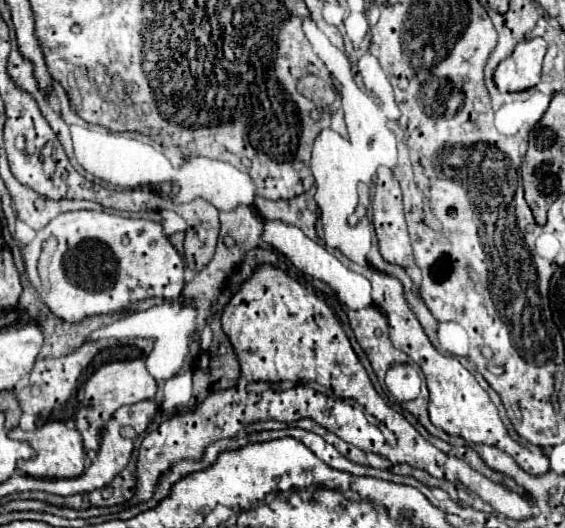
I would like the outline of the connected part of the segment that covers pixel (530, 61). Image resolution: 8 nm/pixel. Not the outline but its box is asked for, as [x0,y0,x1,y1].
[495,37,547,93]

